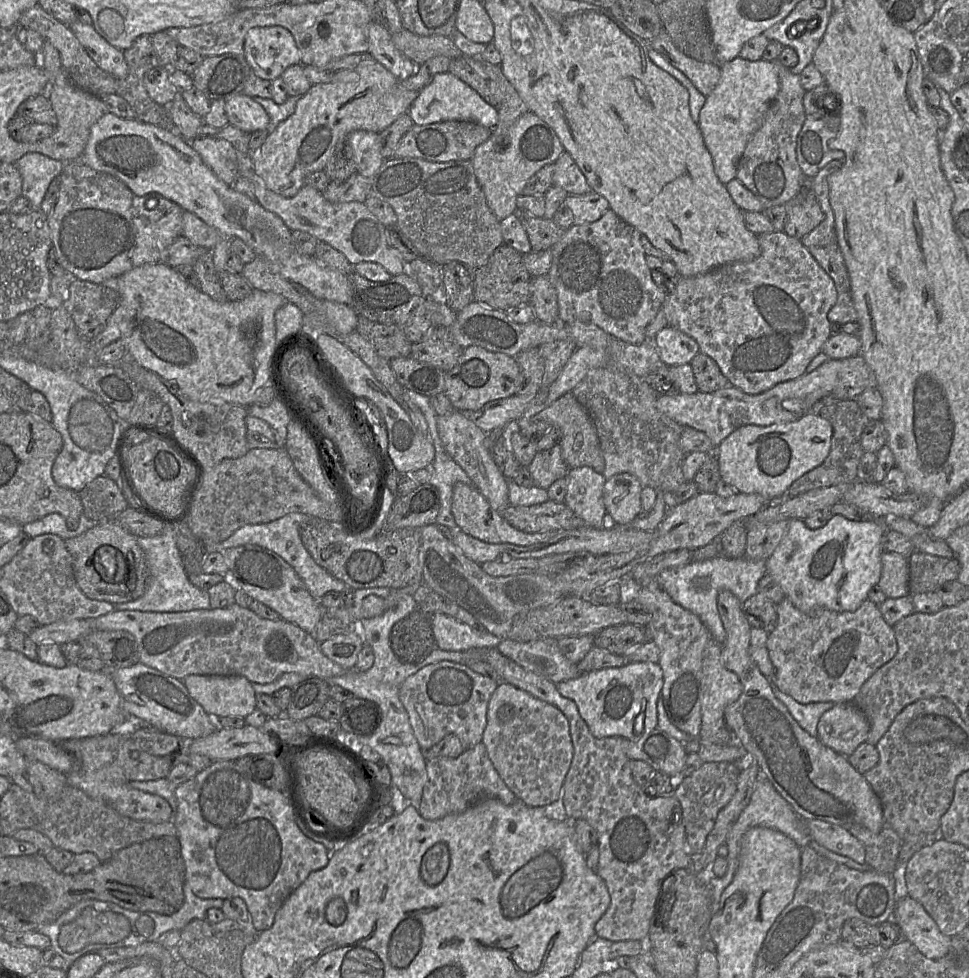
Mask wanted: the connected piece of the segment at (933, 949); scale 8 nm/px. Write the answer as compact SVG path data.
M909 895L897 900L893 921L899 927L902 937L912 942L927 958L939 959L950 951L952 937L943 934L923 905Z

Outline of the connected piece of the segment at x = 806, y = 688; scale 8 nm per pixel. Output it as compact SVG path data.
M785 597L780 603L776 604L778 613L778 621L776 628L768 634L766 649L770 660L774 667L773 682L777 688L783 693L791 696L794 700L801 704L808 704L814 702L833 702L837 703L851 703L857 693L860 691L865 681L881 666L889 662L898 651L898 643L895 637L893 626L890 626L884 619L879 605L866 599L856 611L838 612L828 609L814 610L809 613L804 613L797 609L793 603Z

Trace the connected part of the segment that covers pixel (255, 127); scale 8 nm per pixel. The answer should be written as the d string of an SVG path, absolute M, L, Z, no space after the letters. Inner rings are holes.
M239 93L225 100L224 104L229 124L246 133L267 129L269 115L252 97Z

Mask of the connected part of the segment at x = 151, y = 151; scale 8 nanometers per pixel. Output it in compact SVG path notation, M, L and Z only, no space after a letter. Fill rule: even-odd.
M106 112L92 126L88 142L78 161L97 171L117 177L137 196L158 193L178 204L184 211L194 213L207 225L215 228L222 237L212 249L214 267L218 273L227 270L226 257L230 251L229 242L236 237L242 239L257 256L264 257L277 264L282 277L302 286L316 298L350 305L354 293L350 277L323 265L314 256L297 253L291 242L291 230L283 220L273 212L263 208L255 199L236 191L232 186L219 179L203 162L200 155L192 147L191 142L176 131L144 123L137 119L123 119Z

